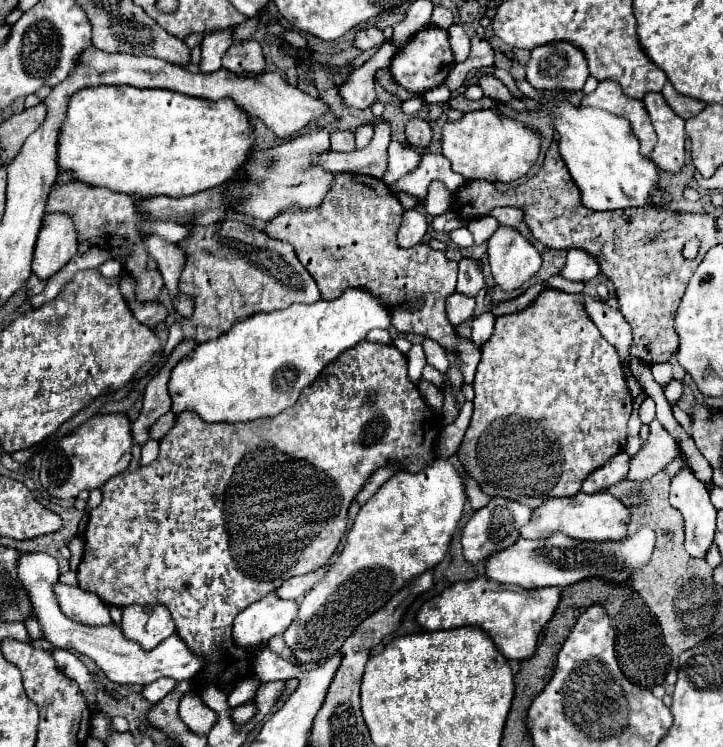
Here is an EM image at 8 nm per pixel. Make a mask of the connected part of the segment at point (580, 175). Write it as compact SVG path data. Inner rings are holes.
M562 102L554 110L554 126L560 134L560 154L580 190L582 204L590 210L618 210L646 206L658 188L658 168L650 158L640 154L640 144L632 136L624 118L606 110L592 110Z

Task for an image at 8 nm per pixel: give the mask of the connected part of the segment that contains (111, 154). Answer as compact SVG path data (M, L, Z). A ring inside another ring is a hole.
M90 86L74 92L68 100L66 120L58 134L58 168L72 172L74 180L104 186L128 196L182 198L228 182L242 160L252 152L254 130L246 112L238 112L232 100L204 100L172 90L136 86Z

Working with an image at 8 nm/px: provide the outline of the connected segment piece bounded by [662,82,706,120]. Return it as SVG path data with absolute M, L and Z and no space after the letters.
M670 82L664 86L662 96L664 96L666 104L668 104L678 116L682 116L684 120L694 118L696 114L700 114L700 112L706 108L704 102L698 102L698 100L694 100L694 98L688 98L688 96L678 94Z

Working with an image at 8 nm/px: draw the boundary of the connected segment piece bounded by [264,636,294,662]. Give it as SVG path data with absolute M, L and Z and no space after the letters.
M274 636L270 642L266 642L264 646L268 646L270 650L274 650L276 654L280 654L282 658L288 658L288 660L292 660L294 662L294 656L292 656L292 652L286 648L286 644L284 644L284 638L282 636Z

